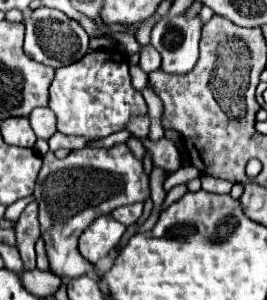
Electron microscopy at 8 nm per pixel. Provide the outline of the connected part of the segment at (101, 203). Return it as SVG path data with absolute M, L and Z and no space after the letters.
M115 144L111 148L73 150L65 160L47 152L43 156L43 168L37 176L33 196L39 204L41 238L45 240L49 270L59 278L71 280L93 274L95 270L95 266L77 250L77 238L87 224L101 214L111 214L119 206L145 202L151 196L151 186L143 160L137 158L127 144Z

